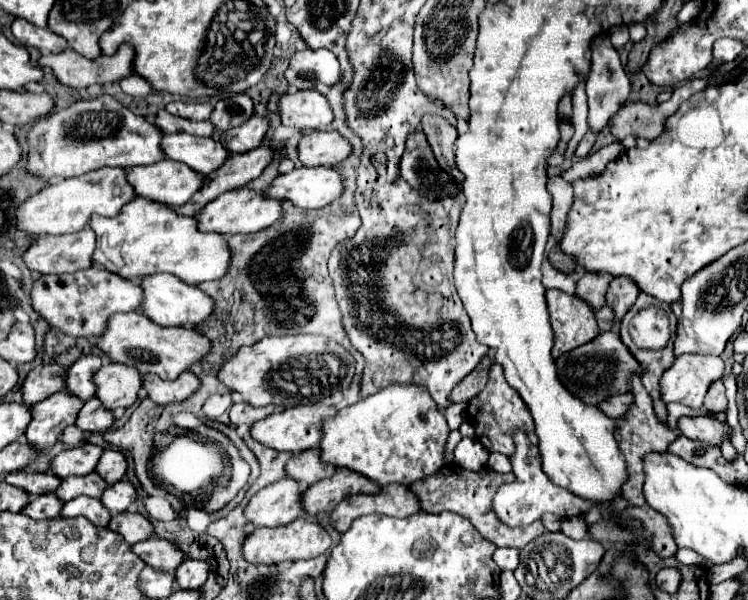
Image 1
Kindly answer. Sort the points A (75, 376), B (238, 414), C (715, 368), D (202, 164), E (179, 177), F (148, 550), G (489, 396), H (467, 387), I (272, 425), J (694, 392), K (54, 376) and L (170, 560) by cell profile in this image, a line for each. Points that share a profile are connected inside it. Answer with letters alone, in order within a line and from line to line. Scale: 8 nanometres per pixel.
A
B
C J
D
E
F L
G
H
I
K

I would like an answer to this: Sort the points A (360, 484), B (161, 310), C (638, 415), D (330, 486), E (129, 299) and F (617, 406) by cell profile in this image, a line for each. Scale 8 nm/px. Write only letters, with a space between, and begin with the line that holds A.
A D
B
C
E
F

